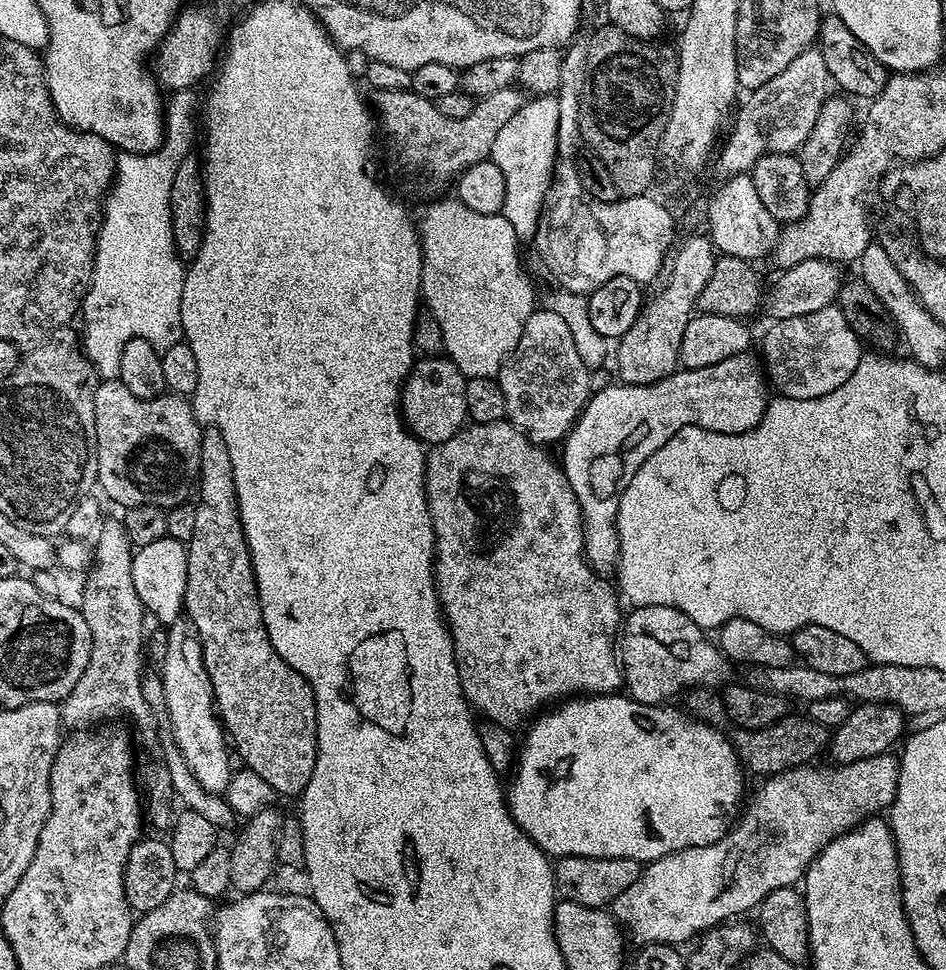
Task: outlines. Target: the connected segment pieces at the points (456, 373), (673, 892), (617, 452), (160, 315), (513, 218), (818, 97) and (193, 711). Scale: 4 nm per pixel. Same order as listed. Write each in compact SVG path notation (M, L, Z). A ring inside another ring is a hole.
M446 356L419 359L401 388L400 410L405 429L426 446L449 441L467 421L467 379Z
M885 754L874 758L862 758L858 762L836 764L832 768L816 768L804 764L767 777L756 792L756 797L743 805L735 824L718 842L710 846L694 846L666 854L662 858L645 863L638 882L622 890L610 905L616 923L626 929L627 935L645 944L670 944L684 946L693 936L699 937L721 922L740 918L743 912L759 909L761 902L779 888L791 888L804 879L805 870L812 865L816 855L831 840L855 828L857 824L891 809L896 800L896 787L900 773L900 761L895 755Z
M746 351L734 354L734 358L726 358L726 362L714 362L714 366L677 370L653 384L613 382L609 388L604 388L601 392L593 391L589 395L584 411L563 441L562 467L564 477L570 482L580 503L580 512L584 515L584 555L588 557L593 569L615 569L620 558L620 539L616 533L620 499L626 486L630 486L630 478L638 474L642 462L646 462L646 458L650 458L654 450L662 450L662 446L666 446L666 442L670 442L670 438L674 438L678 430L689 426L737 436L754 430L762 422L770 403L770 384L761 361L757 357L755 360L752 355L751 351Z
M183 88L171 93L166 100L166 123L164 126L164 141L159 148L153 152L120 152L116 157L116 178L111 188L108 190L104 201L104 215L100 222L100 235L96 237L96 261L92 267L92 280L88 283L88 293L84 296L82 305L82 324L84 320L84 332L82 328L82 347L88 361L96 368L96 375L100 380L114 380L120 375L120 359L122 350L130 338L146 338L150 346L154 346L159 353L164 353L166 349L184 340L182 330L182 286L184 285L184 274L186 271L185 261L181 260L176 252L174 238L172 237L172 215L170 214L170 190L174 182L174 174L178 174L178 166L189 155L192 148L192 139L197 139L198 124L192 121L192 115L198 112L198 96L196 100L195 91L192 88Z
M532 96L502 126L490 157L491 163L502 170L506 182L506 198L502 215L510 226L514 226L516 235L532 238L541 223L544 212L544 195L549 195L552 177L558 168L556 147L558 146L558 102L556 96Z
M818 48L803 51L782 73L770 78L766 85L753 89L746 104L735 111L734 128L726 144L719 149L716 174L721 181L740 174L748 174L758 158L770 153L791 155L799 151L817 121L818 111L832 90L826 60Z
M191 622L167 625L168 641L164 644L164 665L158 669L162 690L166 694L166 710L170 714L170 726L186 766L198 778L198 782L213 794L223 794L232 777L234 765L228 761L226 733L214 707L216 699L210 682L210 674L204 665L200 637Z

